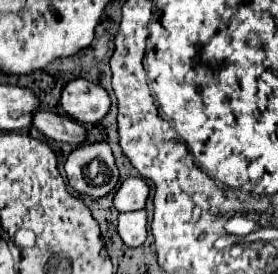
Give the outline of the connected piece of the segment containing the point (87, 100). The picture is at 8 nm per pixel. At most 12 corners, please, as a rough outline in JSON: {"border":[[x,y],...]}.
{"border":[[73,79],[61,93],[63,111],[97,123],[111,99],[101,85]]}

